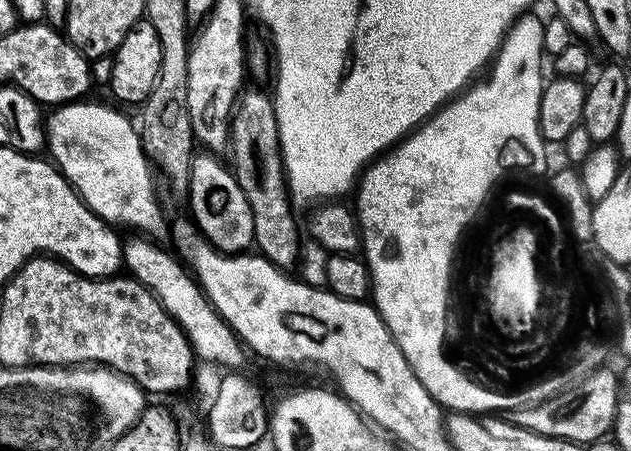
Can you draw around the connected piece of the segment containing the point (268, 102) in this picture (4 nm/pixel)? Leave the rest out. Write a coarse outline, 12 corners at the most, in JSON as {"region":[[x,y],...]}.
{"region":[[244,88],[230,168],[253,211],[254,248],[299,257],[275,102]]}

